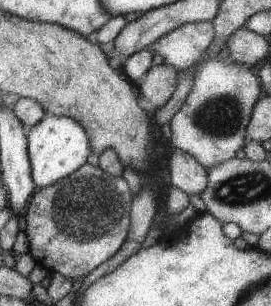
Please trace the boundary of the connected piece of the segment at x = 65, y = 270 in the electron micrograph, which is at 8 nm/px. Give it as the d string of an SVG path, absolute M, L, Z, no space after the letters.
M85 163L73 175L35 192L26 210L26 235L32 259L49 274L59 273L72 281L86 277L109 260L128 237L130 190L123 177L109 176Z

